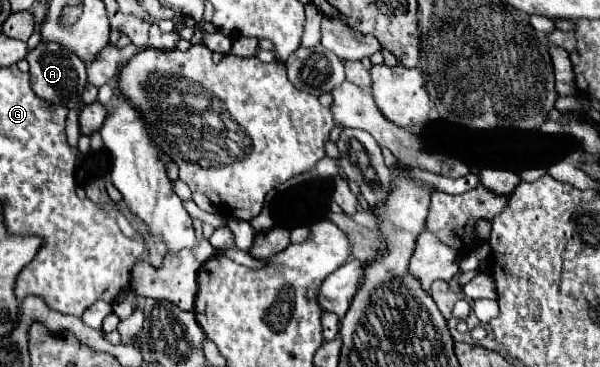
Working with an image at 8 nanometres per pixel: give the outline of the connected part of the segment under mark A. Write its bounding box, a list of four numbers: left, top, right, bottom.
[26,42,86,108]

